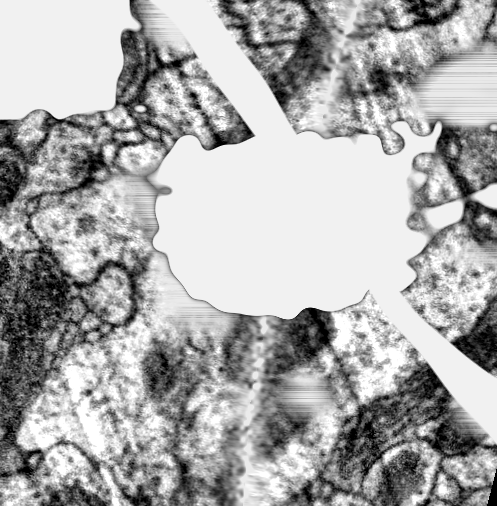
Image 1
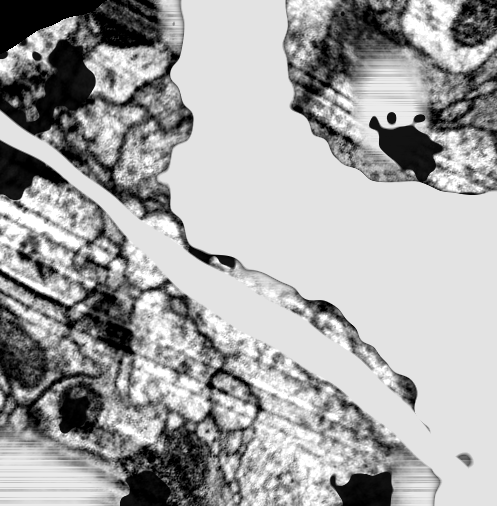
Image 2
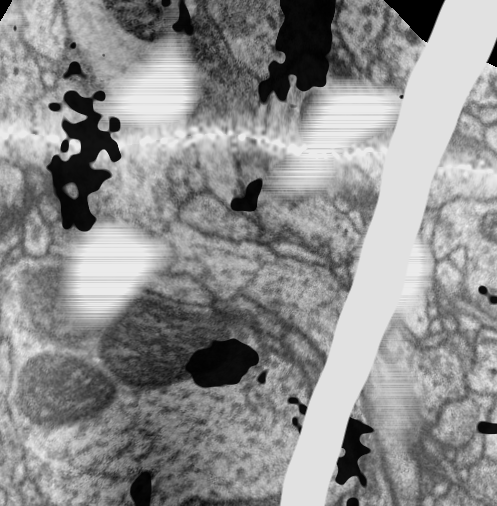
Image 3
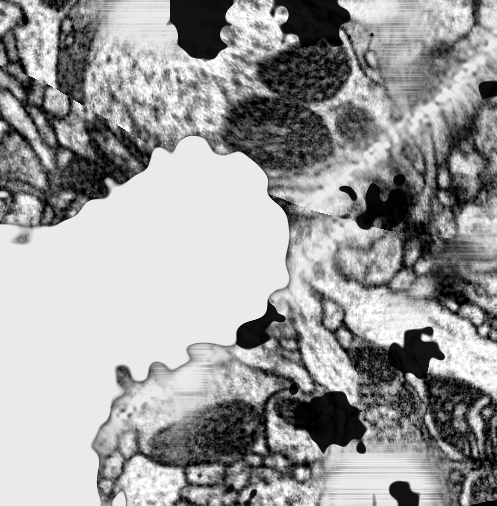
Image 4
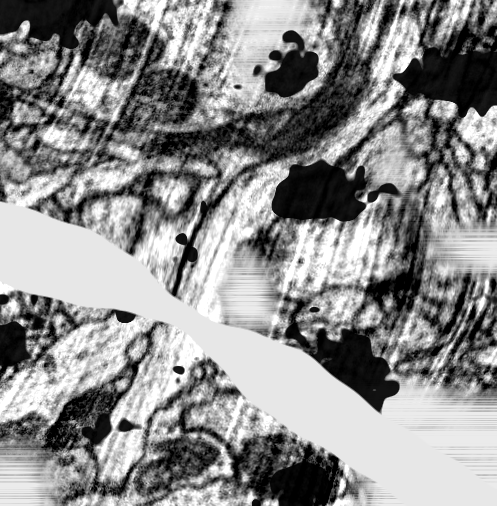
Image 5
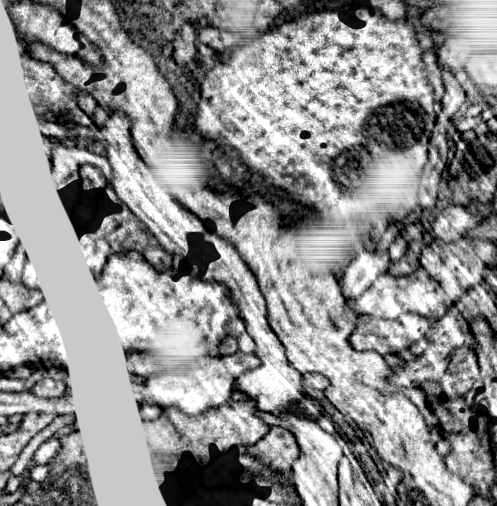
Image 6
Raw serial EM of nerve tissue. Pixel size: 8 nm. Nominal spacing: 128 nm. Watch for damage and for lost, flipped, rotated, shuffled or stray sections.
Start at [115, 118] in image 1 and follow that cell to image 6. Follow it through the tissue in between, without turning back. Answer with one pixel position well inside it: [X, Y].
[47, 388]

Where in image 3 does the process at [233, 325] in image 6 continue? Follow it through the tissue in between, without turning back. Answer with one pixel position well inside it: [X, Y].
[315, 220]

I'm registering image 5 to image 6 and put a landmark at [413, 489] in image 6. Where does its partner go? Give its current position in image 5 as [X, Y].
[8, 435]

